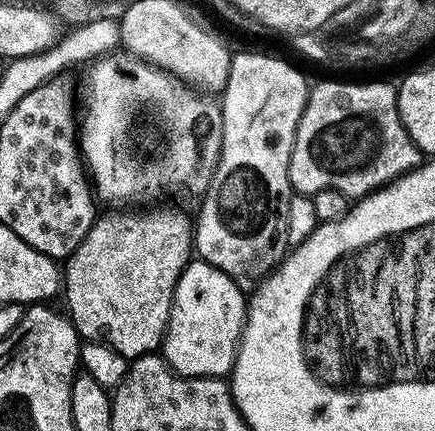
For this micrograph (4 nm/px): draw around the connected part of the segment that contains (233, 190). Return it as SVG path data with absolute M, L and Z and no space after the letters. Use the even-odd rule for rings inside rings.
M242 51L239 55L235 54L230 60L228 81L220 95L220 106L222 108L223 121L223 145L221 147L221 156L215 175L210 181L210 185L201 198L202 207L200 213L196 215L194 223L194 234L192 241L195 252L201 259L201 262L208 263L223 271L225 275L230 276L239 287L246 289L248 285L257 285L286 258L289 250L289 243L287 239L287 219L288 209L291 199L294 194L293 187L290 184L290 159L292 149L294 148L294 138L296 137L296 129L300 125L300 115L304 113L306 108L306 95L266 95L266 71L278 71L282 67L282 63L274 55L261 55L258 51Z

